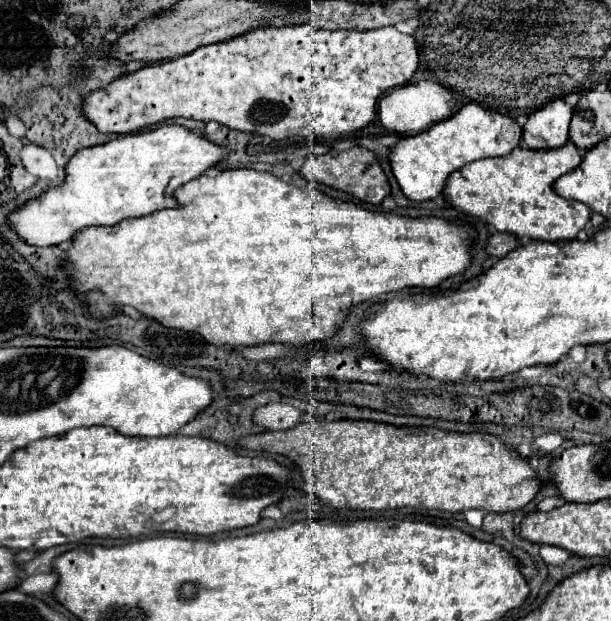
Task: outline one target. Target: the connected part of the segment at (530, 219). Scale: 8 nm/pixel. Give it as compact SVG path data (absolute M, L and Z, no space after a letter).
M572 142L556 150L530 150L518 146L506 156L474 160L458 172L452 172L444 184L442 196L458 212L478 218L498 232L514 234L520 240L574 240L588 224L590 210L586 204L560 198L552 190L552 184L562 174L574 170L580 160L582 154Z

